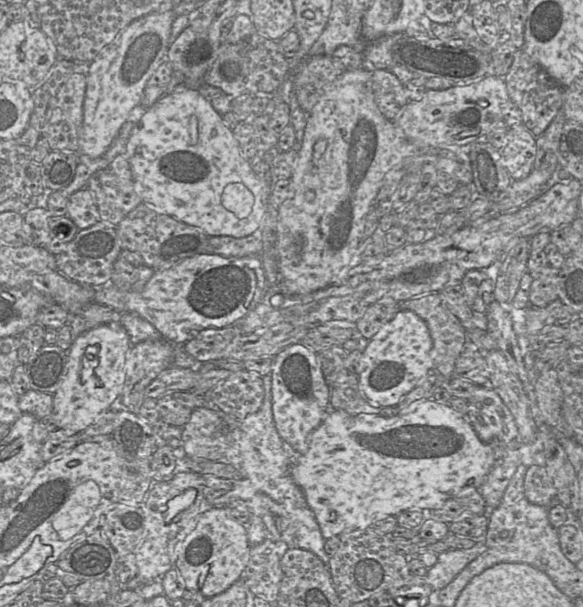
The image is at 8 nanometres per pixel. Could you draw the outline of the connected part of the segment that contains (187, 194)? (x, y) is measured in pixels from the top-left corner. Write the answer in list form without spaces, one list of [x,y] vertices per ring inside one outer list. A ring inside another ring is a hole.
[[[185,83],[173,92],[164,94],[145,110],[134,126],[125,152],[135,188],[141,201],[175,219],[200,228],[209,237],[231,236],[243,238],[262,230],[267,212],[270,188],[252,169],[250,161],[241,153],[231,128],[197,87]]]

